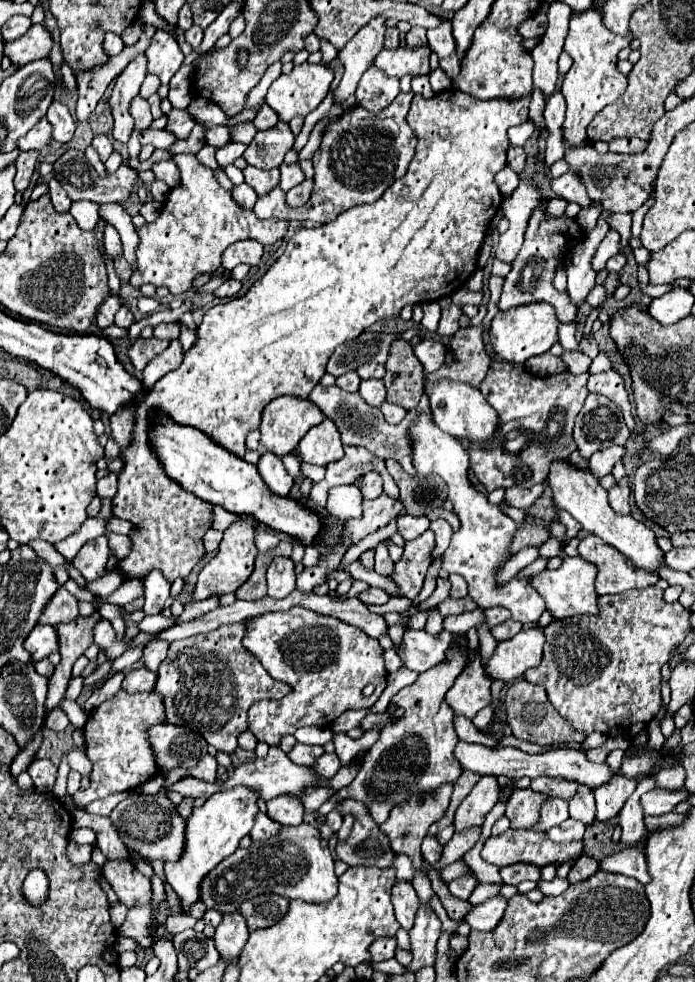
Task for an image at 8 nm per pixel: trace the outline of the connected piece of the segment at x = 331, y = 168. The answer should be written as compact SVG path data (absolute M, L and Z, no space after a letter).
M414 92L398 94L396 100L380 114L366 112L364 108L354 108L344 112L338 122L328 126L320 150L314 154L314 190L312 198L302 208L288 208L282 204L282 196L278 192L270 192L258 198L254 206L254 214L258 218L274 218L274 220L298 220L298 222L316 222L326 224L336 216L346 212L358 204L370 204L378 200L392 182L406 174L406 168L416 150L416 136L406 122L406 114L410 108Z

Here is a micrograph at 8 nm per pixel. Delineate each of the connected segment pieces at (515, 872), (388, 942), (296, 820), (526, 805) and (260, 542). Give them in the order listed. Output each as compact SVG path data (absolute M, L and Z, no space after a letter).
M526 862L522 864L514 864L514 866L506 866L506 868L500 868L500 876L502 876L502 882L504 884L520 884L522 880L534 880L538 882L540 880L540 870L538 866L526 866Z
M378 938L378 942L372 942L370 946L370 954L374 962L384 962L394 958L394 950L396 950L396 938Z
M294 794L278 796L270 802L266 802L266 806L268 806L268 816L286 826L298 826L304 820L304 808L302 808L300 800L294 798Z
M516 788L506 806L506 816L512 822L512 828L520 830L538 824L538 812L546 798L546 794L538 794L530 788Z
M260 524L260 532L256 534L256 546L258 546L258 550L260 550L260 552L268 552L268 550L276 548L278 542L280 542L280 540L276 538L274 530L270 530L268 526Z

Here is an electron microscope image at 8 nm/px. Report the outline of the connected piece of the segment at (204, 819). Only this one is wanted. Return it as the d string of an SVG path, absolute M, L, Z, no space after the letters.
M234 786L230 790L222 790L212 794L200 808L194 808L190 820L186 824L186 850L178 862L166 862L164 872L170 886L182 900L182 908L188 914L188 908L198 900L198 886L200 880L216 868L226 856L230 856L242 836L246 836L258 814L258 792L250 790L248 786Z

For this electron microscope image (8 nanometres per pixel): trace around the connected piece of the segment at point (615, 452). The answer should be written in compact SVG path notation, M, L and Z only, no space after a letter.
M612 446L612 448L606 448L606 450L600 450L596 452L588 462L590 462L590 472L598 478L606 476L612 472L614 464L618 460L622 460L626 454L626 448L624 446Z

